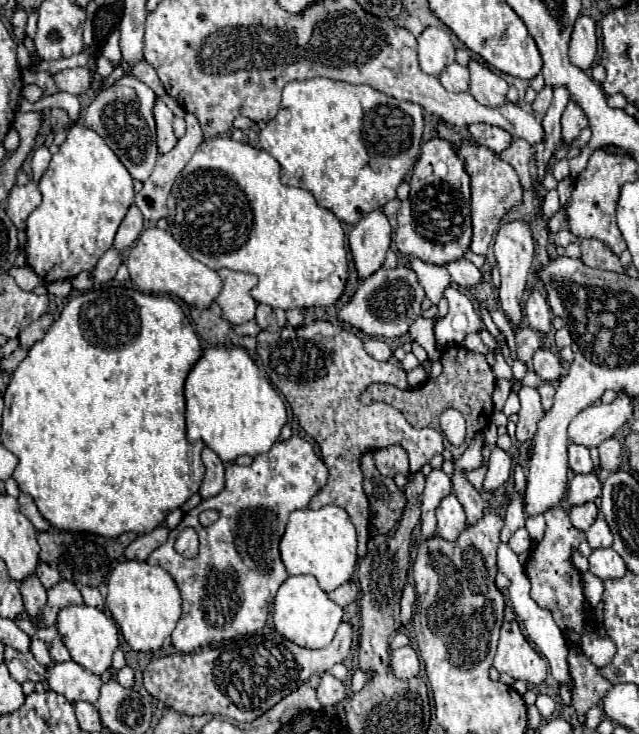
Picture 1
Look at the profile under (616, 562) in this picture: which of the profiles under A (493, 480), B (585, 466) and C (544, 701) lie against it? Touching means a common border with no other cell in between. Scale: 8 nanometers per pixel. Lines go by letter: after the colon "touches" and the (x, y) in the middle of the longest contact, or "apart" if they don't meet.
A: apart
B: apart
C: apart

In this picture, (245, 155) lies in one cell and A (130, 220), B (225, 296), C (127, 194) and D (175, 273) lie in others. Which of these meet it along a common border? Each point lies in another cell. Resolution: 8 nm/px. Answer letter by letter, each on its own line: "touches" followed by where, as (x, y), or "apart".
A: apart
B: touches (246, 272)
C: apart
D: touches (190, 254)

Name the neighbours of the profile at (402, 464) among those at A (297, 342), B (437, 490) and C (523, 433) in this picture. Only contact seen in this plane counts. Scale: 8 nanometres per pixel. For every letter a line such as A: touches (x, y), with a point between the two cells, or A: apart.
A: touches (399, 445)
B: apart
C: apart

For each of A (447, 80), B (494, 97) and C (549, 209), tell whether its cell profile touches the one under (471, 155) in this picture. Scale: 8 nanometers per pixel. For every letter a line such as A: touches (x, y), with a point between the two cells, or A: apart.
A: apart
B: apart
C: apart

